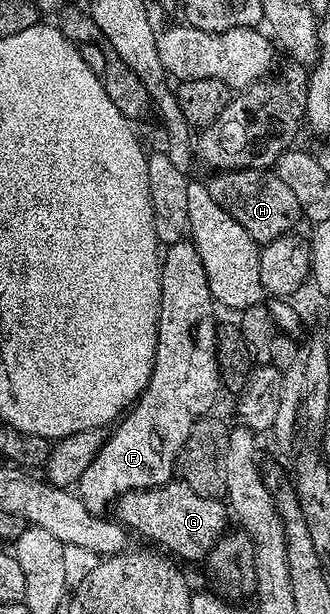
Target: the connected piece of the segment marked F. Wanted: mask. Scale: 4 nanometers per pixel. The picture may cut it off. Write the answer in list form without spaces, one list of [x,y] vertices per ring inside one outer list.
[[[186,239],[168,246],[161,259],[161,306],[151,379],[77,481],[75,492],[87,511],[104,514],[109,504],[110,508],[127,493],[174,480],[177,454],[191,427],[200,420],[197,413],[213,401],[213,385],[217,385],[217,372],[213,373],[213,321],[209,321],[214,309],[207,274],[193,242]]]

